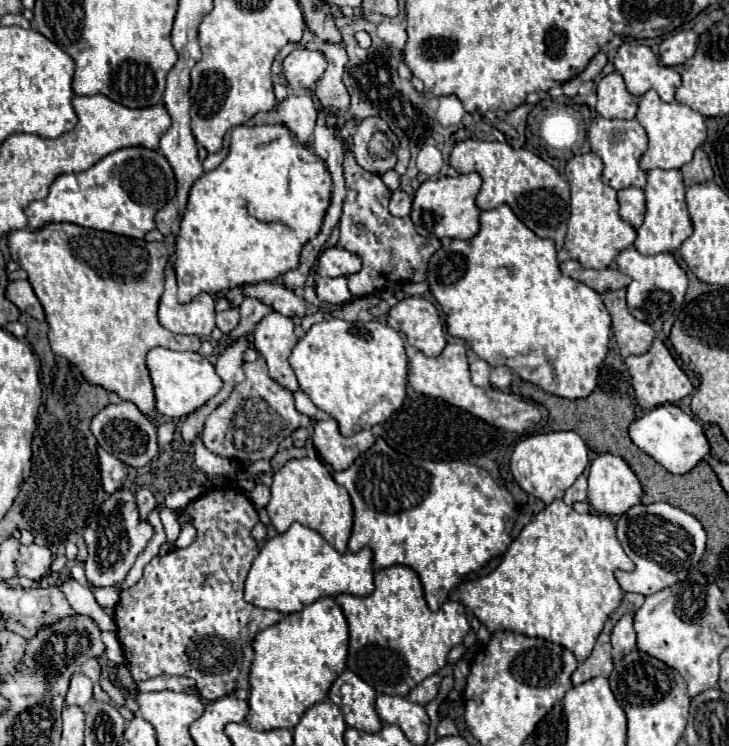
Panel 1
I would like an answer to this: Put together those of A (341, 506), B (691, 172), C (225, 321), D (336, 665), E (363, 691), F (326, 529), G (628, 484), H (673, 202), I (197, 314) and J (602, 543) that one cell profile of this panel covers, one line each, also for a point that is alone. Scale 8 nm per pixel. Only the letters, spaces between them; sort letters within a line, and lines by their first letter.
A F
B
C
D
E
G
H
I
J

